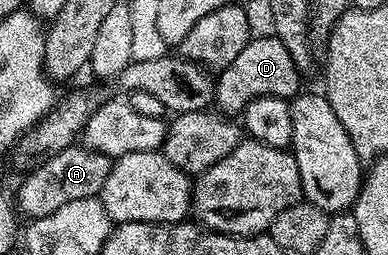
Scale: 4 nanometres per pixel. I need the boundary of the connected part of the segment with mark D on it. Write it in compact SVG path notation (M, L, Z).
M267 33L259 39L258 36L251 38L250 42L244 45L244 49L240 49L232 65L223 67L217 72L214 103L221 114L238 117L256 97L271 95L287 101L295 98L303 90L302 79L303 72L299 71L296 61L292 61L292 53L284 49L284 41L280 41L273 33Z

